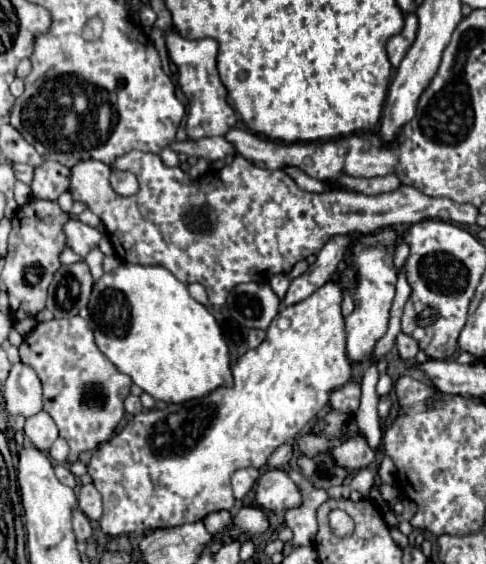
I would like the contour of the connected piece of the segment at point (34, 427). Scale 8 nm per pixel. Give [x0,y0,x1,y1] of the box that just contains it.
[24,412,58,452]

